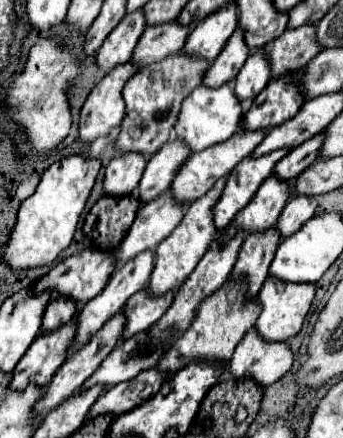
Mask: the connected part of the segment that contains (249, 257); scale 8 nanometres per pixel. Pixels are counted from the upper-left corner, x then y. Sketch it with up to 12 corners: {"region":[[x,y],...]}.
{"region":[[276,227],[244,239],[232,279],[258,295],[278,243]]}

